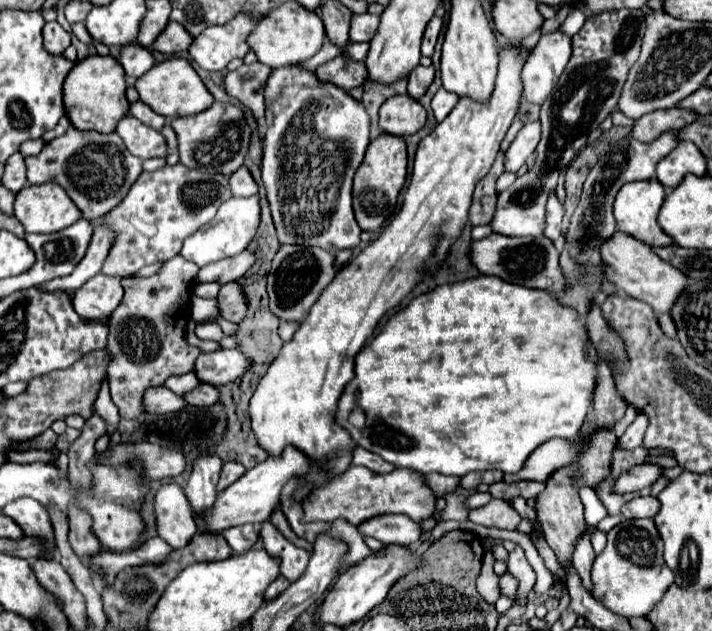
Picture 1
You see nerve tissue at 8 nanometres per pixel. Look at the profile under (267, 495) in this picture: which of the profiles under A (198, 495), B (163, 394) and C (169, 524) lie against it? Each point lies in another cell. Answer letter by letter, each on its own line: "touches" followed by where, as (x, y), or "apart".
A: touches (209, 506)
B: apart
C: touches (196, 521)

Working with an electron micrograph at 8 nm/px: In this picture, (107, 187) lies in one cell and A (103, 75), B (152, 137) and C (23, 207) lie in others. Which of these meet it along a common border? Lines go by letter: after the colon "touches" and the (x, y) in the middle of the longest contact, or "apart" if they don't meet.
A: touches (91, 130)
B: touches (126, 147)
C: touches (64, 190)

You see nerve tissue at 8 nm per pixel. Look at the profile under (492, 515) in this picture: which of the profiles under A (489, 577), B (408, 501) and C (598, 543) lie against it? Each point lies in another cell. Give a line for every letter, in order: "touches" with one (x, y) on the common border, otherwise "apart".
A: apart
B: apart
C: apart

